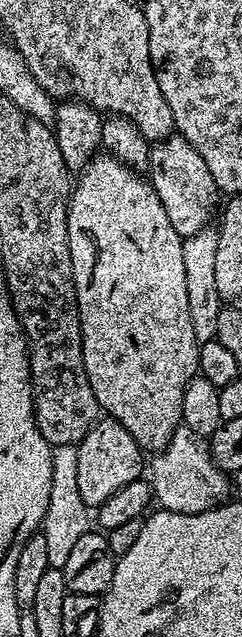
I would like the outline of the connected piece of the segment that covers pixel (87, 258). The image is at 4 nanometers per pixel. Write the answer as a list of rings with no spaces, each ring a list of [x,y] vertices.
[[[97,154],[88,167],[79,173],[72,189],[72,201],[68,204],[68,245],[70,246],[70,266],[74,278],[76,301],[80,311],[80,329],[82,330],[82,354],[86,374],[90,378],[90,390],[94,390],[94,398],[98,398],[101,409],[111,419],[116,420],[138,442],[138,446],[145,453],[155,454],[161,452],[170,442],[176,428],[182,424],[182,398],[186,394],[189,380],[198,372],[198,354],[200,344],[194,334],[194,325],[190,322],[190,301],[186,298],[186,265],[182,263],[182,246],[184,241],[170,226],[170,218],[158,194],[152,189],[151,183],[141,173],[133,168],[127,168],[118,158],[107,154]]]

